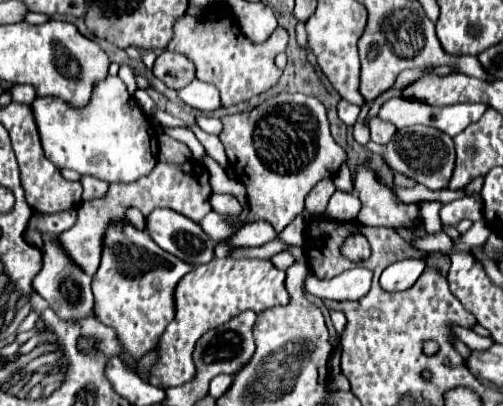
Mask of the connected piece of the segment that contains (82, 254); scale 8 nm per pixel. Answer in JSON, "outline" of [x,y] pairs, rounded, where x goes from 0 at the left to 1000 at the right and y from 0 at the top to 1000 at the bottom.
{"outline":[[[374,397],[366,406],[338,406],[338,401],[314,401],[298,429],[266,451],[235,451],[219,456],[211,485],[199,495],[163,500],[155,510],[155,544],[143,564],[115,579],[115,603],[131,613],[131,628],[167,667],[187,677],[199,653],[199,618],[203,618],[203,584],[223,544],[235,544],[247,534],[247,520],[254,510],[278,510],[286,530],[306,520],[310,510],[334,510],[342,520],[354,520],[394,549],[414,520],[417,520],[417,451],[414,451],[414,421],[394,397]]]}

